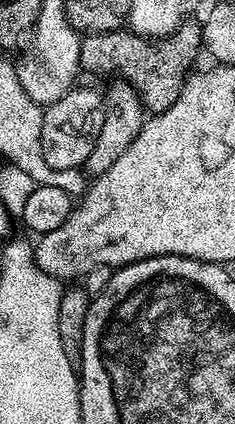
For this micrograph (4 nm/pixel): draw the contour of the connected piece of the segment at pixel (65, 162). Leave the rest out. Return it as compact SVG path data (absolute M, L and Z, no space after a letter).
M72 87L64 97L44 108L42 155L54 170L70 172L87 165L102 130L106 100L92 88Z

